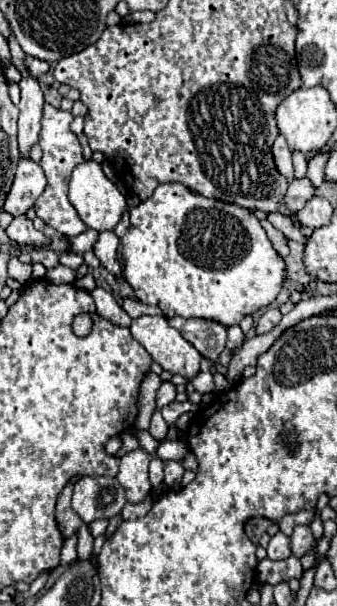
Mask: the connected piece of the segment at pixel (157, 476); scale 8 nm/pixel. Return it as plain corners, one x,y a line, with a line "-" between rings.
153,458
153,460
151,460
149,478
151,478
153,488
157,488
157,486
163,482
163,460
159,460
159,458

